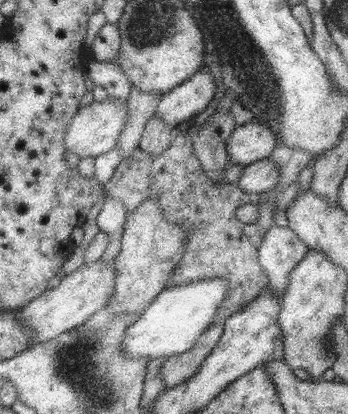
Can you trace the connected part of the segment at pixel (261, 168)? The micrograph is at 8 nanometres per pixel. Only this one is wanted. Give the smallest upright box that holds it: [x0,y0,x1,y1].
[236,158,278,197]

